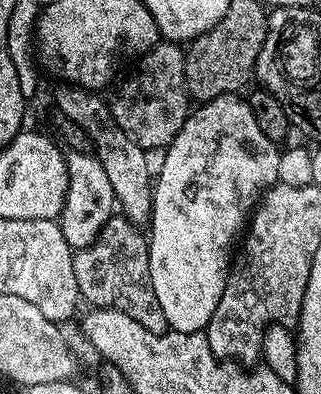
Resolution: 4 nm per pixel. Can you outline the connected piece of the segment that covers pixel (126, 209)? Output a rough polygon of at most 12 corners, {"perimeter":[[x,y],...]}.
{"perimeter":[[61,83],[55,111],[89,135],[119,211],[152,218],[144,149],[99,91]]}

